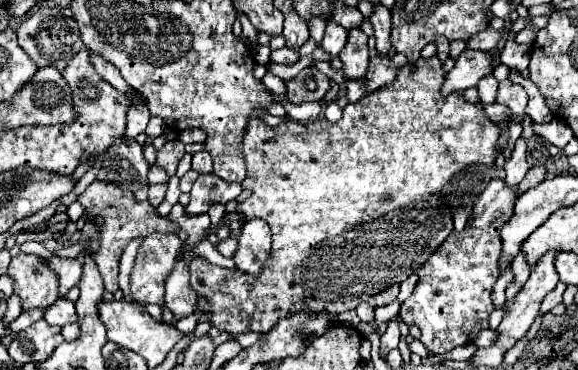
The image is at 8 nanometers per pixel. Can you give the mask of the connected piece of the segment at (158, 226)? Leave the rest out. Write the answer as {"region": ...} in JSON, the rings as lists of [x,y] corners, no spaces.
{"region":[[[94,180],[80,196],[78,202],[84,206],[84,212],[88,216],[102,216],[104,224],[102,224],[102,232],[100,232],[100,248],[92,250],[92,256],[98,264],[98,270],[104,278],[104,286],[108,292],[116,292],[118,290],[118,260],[122,256],[122,250],[126,248],[126,244],[136,238],[136,236],[148,236],[152,232],[176,232],[178,224],[174,224],[170,218],[160,218],[154,208],[148,202],[136,202],[132,192],[124,192],[122,188],[118,188],[112,182],[104,182],[104,180]]]}

